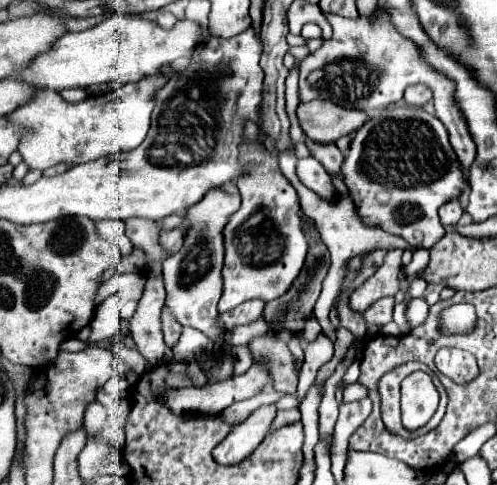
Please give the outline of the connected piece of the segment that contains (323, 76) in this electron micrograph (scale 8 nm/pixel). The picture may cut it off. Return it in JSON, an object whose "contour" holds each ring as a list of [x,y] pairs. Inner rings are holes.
{"contour":[[[328,16],[328,22],[334,28],[334,36],[314,54],[308,54],[300,64],[300,102],[320,98],[338,106],[378,110],[402,100],[408,84],[426,84],[434,92],[434,102],[438,102],[438,118],[448,130],[460,168],[468,170],[476,158],[476,146],[472,146],[472,138],[464,126],[462,114],[456,110],[456,102],[452,102],[452,80],[442,78],[442,74],[436,74],[432,66],[426,66],[420,52],[412,46],[412,42],[396,32],[388,16],[378,16],[374,22],[364,16],[358,20]]]}

